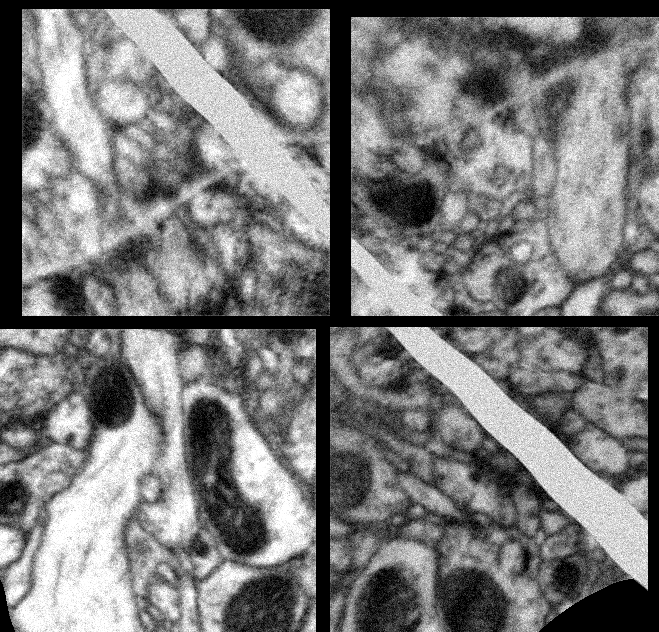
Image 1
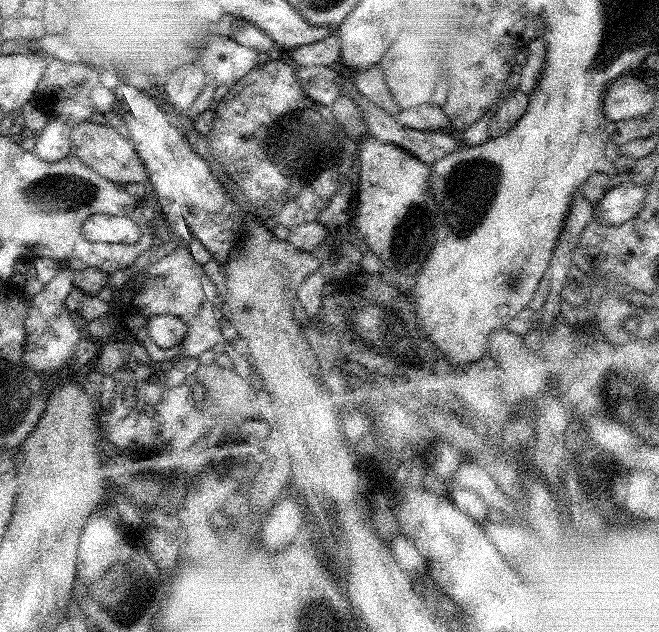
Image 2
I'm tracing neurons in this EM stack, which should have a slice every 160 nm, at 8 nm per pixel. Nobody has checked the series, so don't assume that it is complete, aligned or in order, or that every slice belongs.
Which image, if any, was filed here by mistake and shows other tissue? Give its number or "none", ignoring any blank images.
none

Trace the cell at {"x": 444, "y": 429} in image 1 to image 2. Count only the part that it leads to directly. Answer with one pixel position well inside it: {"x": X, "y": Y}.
{"x": 182, "y": 84}

